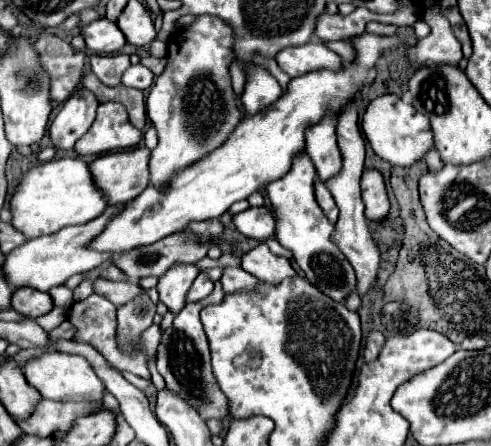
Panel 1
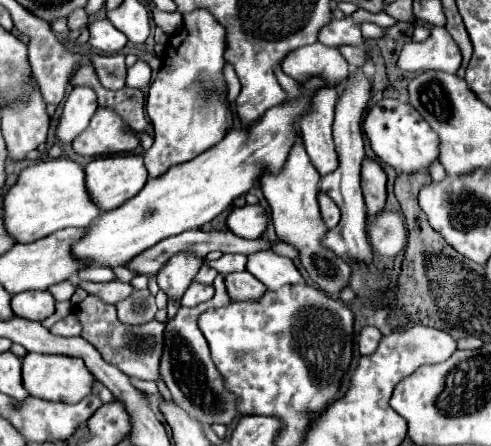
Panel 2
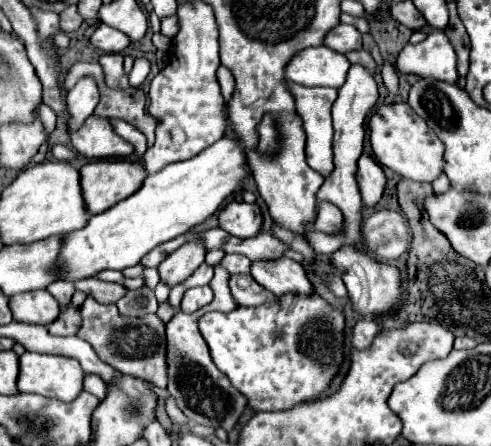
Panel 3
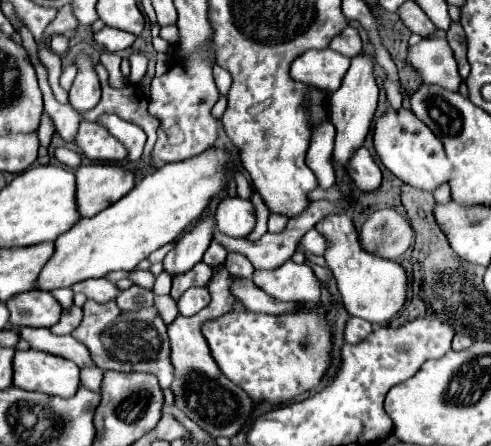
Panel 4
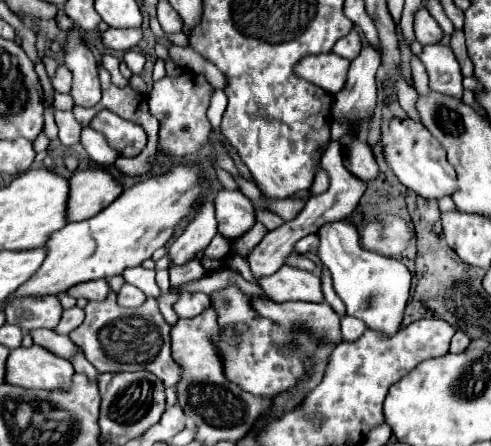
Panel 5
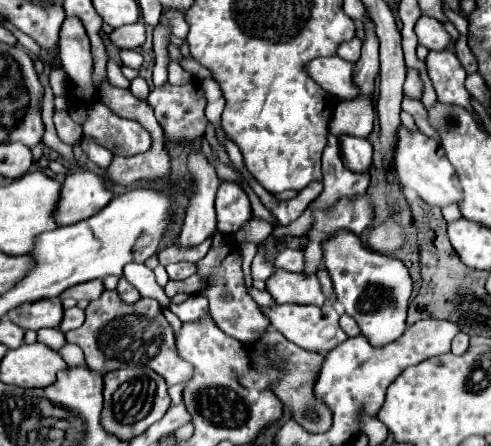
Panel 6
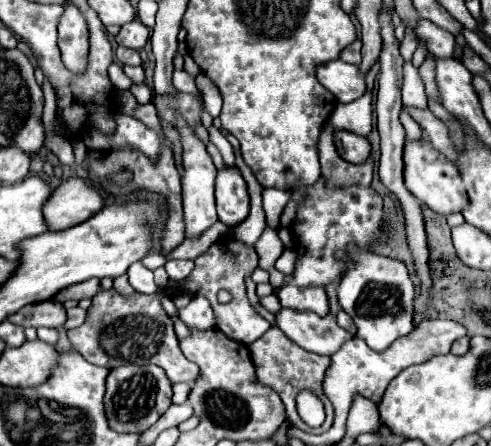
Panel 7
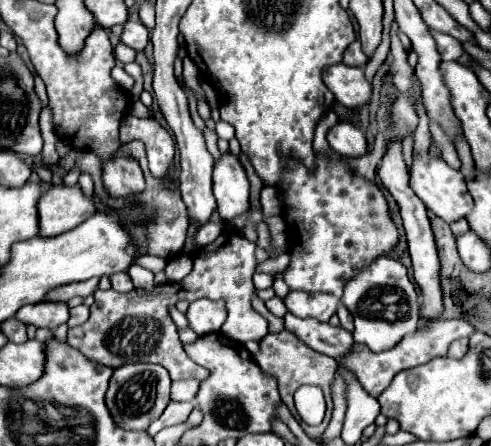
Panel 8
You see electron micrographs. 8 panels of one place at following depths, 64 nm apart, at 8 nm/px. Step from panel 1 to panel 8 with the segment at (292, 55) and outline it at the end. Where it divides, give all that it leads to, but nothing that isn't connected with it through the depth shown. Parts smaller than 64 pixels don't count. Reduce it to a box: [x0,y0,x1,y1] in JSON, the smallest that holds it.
[322,64,372,110]

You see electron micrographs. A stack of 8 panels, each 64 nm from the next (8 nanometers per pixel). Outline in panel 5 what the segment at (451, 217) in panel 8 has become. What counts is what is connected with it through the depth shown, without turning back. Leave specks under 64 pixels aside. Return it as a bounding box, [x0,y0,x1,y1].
[382,118,458,200]

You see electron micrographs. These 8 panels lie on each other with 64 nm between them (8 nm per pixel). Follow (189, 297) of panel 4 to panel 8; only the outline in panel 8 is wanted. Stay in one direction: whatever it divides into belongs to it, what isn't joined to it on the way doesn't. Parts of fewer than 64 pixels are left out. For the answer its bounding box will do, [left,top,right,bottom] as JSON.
[186,298,226,336]

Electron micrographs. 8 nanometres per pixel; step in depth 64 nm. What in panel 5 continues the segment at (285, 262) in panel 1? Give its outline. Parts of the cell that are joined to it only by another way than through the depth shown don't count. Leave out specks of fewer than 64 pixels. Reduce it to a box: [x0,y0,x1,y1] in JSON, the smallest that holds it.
[258,266,324,302]

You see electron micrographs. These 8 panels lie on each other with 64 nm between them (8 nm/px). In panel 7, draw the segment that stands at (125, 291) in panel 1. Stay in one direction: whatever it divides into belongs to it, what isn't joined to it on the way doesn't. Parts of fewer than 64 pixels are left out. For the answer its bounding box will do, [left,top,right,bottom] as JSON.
[52,278,100,302]

